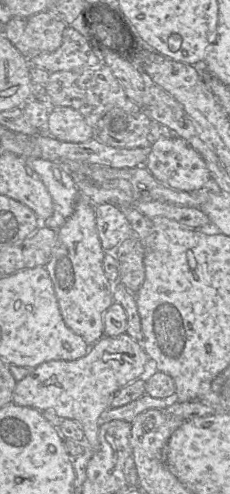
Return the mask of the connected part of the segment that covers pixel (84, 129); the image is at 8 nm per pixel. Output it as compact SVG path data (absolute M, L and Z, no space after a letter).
M70 107L52 108L46 131L53 138L63 142L82 143L94 138L94 129L78 111Z

